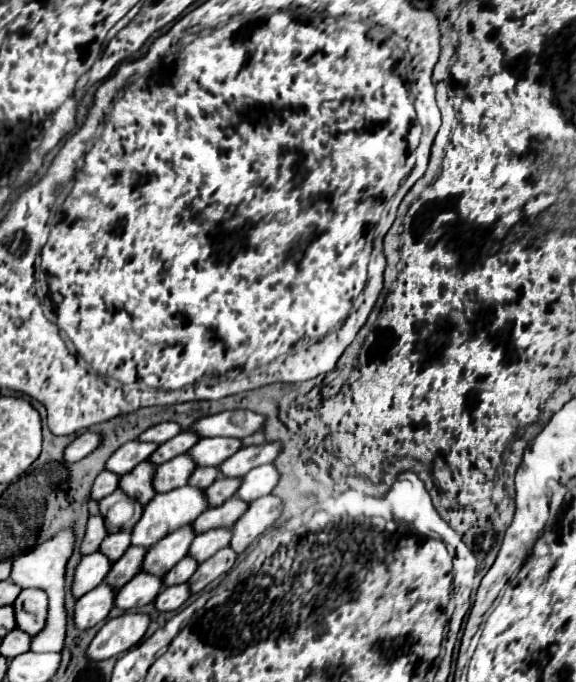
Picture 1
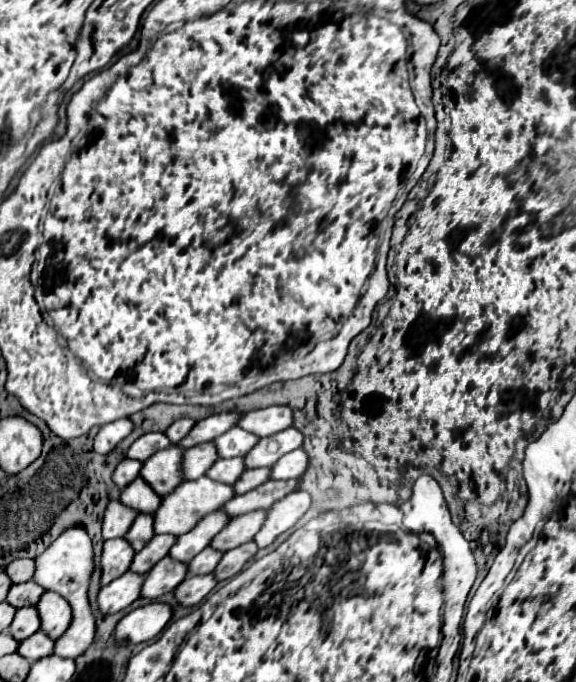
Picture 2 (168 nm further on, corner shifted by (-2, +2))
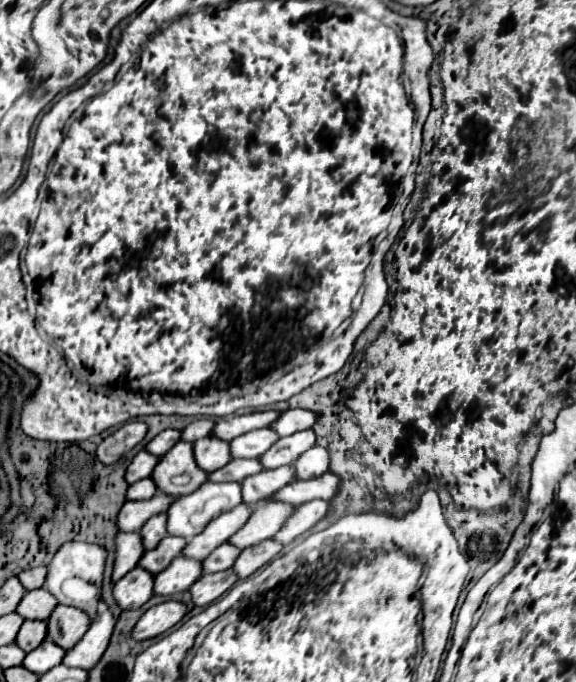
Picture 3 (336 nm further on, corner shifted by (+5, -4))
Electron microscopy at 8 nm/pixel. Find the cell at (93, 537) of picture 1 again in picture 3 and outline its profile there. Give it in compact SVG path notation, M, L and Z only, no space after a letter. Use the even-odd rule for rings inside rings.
M157 491L151 499L127 501L119 513L119 531L139 531L149 517L165 513L175 499L177 497L173 495L163 495Z

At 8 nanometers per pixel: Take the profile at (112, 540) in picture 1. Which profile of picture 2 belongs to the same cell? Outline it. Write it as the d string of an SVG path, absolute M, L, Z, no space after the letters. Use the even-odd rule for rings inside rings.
M144 513L144 515L138 515L138 517L134 519L134 523L132 523L132 527L126 531L124 539L130 543L130 547L132 547L134 551L140 551L140 549L154 537L152 523L154 523L152 515L146 515L146 513Z

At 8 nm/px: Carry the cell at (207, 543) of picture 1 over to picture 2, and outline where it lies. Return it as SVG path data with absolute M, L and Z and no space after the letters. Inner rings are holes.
M256 511L256 513L246 513L246 515L240 515L240 517L234 517L212 539L210 547L224 553L228 549L234 549L234 547L246 543L246 541L252 541L254 533L258 533L258 529L262 527L262 521L264 521L264 511Z

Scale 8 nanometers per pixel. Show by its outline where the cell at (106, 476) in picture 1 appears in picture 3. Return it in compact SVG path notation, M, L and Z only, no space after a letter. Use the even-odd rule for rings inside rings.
M149 451L137 453L137 455L133 457L129 469L127 469L127 475L125 475L127 483L131 485L131 483L135 483L135 481L139 481L139 479L151 477L151 473L153 473L153 469L155 469L157 463L159 463L159 457L157 457L157 455L151 455Z

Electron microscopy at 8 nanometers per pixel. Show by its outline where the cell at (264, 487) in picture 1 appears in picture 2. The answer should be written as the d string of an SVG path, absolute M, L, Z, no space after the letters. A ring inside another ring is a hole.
M304 449L290 451L270 467L270 479L274 481L296 479L306 471L306 465L308 465L308 457Z

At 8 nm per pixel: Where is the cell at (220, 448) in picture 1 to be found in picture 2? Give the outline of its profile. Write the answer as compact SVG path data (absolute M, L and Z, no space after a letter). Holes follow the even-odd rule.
M232 427L230 431L226 431L214 439L214 445L218 449L218 457L224 457L224 459L244 457L256 443L258 443L258 437L240 429L240 427Z

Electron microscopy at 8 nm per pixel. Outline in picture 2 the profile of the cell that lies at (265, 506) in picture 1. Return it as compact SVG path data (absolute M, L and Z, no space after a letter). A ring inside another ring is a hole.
M304 491L288 493L282 501L276 501L268 511L264 525L254 535L254 543L258 547L268 547L280 533L288 531L310 507L310 495Z

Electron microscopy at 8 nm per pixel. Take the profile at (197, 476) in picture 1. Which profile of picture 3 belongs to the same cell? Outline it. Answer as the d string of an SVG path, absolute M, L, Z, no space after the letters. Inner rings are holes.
M233 459L219 471L213 471L209 475L211 481L237 481L241 483L249 475L257 475L263 471L263 465L259 459Z

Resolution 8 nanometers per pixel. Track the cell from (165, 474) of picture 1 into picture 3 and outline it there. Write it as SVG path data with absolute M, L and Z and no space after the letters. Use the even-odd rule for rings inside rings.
M205 437L193 443L195 447L195 459L199 463L199 467L207 473L217 471L219 467L227 465L233 457L231 457L231 449L229 443L217 437Z

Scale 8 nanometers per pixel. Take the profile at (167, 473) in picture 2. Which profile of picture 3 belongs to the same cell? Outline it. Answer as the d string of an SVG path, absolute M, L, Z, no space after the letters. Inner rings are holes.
M179 441L167 455L163 455L151 477L159 491L175 497L193 493L207 481L207 473L195 463L193 443L189 441Z

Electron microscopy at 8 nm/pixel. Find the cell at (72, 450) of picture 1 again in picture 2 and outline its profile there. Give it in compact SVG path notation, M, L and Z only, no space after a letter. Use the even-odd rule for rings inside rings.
M118 419L110 425L100 427L100 431L94 437L94 451L110 453L130 431L132 431L132 423L128 419Z

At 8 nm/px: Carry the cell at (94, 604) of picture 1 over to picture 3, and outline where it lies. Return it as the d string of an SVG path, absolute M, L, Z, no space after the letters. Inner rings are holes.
M135 567L115 583L113 595L121 609L139 609L153 595L153 575L143 567Z

